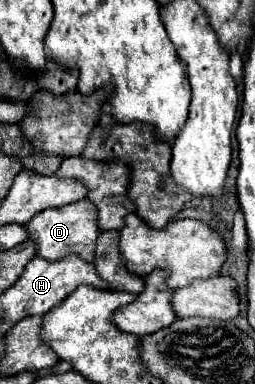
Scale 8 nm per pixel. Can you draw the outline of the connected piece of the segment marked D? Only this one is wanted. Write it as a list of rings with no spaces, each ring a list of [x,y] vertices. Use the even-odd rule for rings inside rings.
[[[79,200],[63,208],[49,208],[47,212],[39,212],[39,216],[33,216],[25,224],[25,230],[29,240],[35,242],[37,256],[49,262],[63,260],[65,256],[71,254],[77,254],[85,262],[91,262],[91,252],[99,236],[99,228],[95,228],[95,216],[91,216],[91,208],[87,208],[87,200]]]

